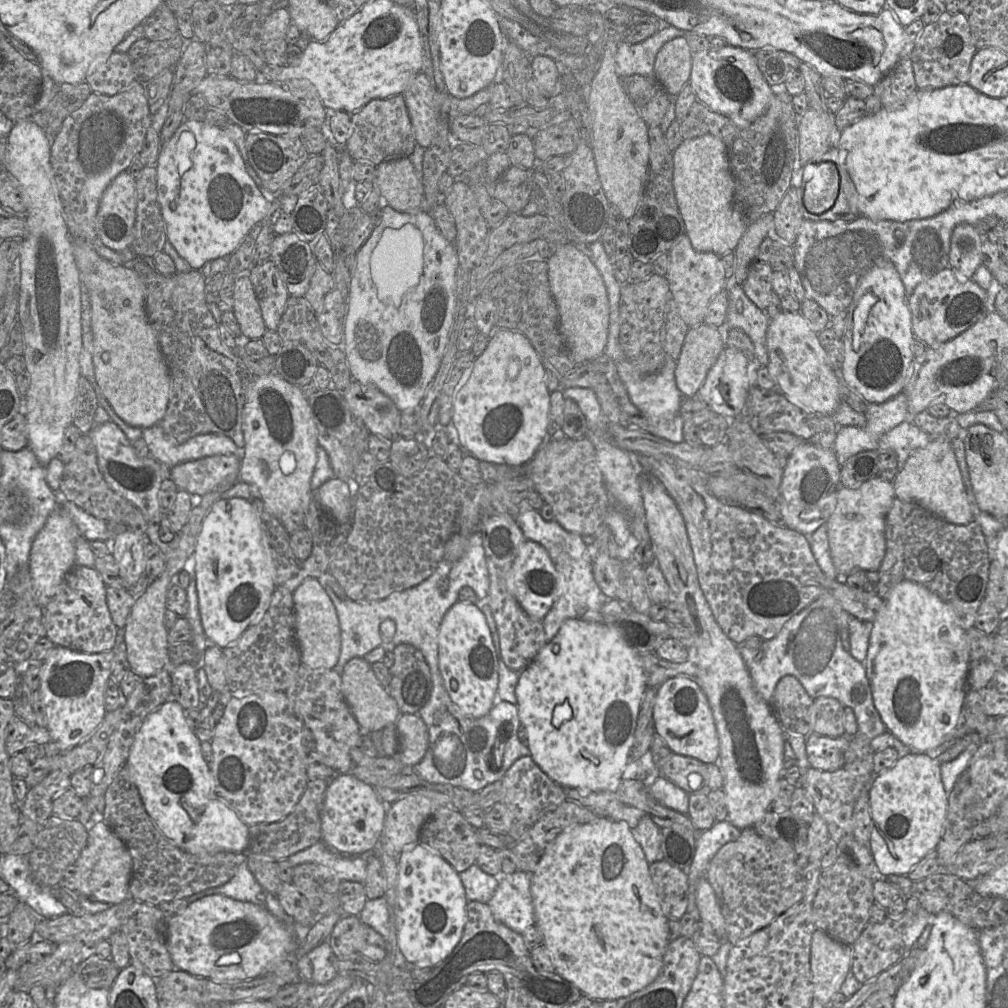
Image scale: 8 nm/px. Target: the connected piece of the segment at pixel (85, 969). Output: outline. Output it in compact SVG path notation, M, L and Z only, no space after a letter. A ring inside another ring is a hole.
M93 955L83 960L75 970L76 976L90 988L110 989L119 974L112 959Z

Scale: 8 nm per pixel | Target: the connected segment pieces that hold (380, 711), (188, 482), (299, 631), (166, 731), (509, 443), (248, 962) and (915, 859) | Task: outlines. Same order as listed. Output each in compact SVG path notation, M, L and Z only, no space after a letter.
M354 657L341 673L342 692L351 712L363 732L380 731L388 724L396 724L401 712L396 701L376 678L371 664L364 657Z
M214 455L195 461L188 461L169 469L171 479L179 490L187 491L191 496L204 496L214 490L227 478L237 478L241 459L233 455Z
M306 578L292 593L295 614L295 637L302 664L310 669L333 669L338 662L341 636L336 609L316 578Z
M168 700L151 712L135 736L125 766L137 786L144 807L161 833L175 846L194 855L221 851L246 853L249 826L219 800L209 768L201 754L200 741L188 726L184 709L176 700Z
M502 329L489 337L488 344L484 352L476 357L472 373L465 385L456 394L453 403L452 424L455 426L460 447L467 453L472 454L479 461L492 463L495 465L507 465L509 467L523 467L535 455L542 444L551 438L547 433L548 414L550 407L550 391L545 383L545 368L541 359L529 340L520 332Z
M214 894L189 903L182 914L173 915L168 920L166 944L176 969L215 983L239 983L254 979L269 967L289 959L296 947L296 934L256 904Z
M927 753L900 756L884 772L874 776L869 787L871 837L869 850L881 874L907 875L928 853L935 850L945 827L948 795L941 779L941 763Z

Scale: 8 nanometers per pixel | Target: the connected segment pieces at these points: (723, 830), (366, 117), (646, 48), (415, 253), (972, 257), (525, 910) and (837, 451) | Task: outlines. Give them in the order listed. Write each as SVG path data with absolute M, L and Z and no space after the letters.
M728 820L715 822L705 831L698 832L695 842L695 855L687 873L688 903L687 911L692 917L700 920L700 913L696 905L696 886L705 877L710 861L719 849L728 842L739 838L741 830Z
M403 95L371 100L359 111L351 114L351 123L352 134L343 148L353 161L368 162L377 167L387 160L408 158L416 146Z
M664 24L654 35L642 42L621 43L615 57L617 74L621 78L631 75L654 78L655 58L660 48L676 37L685 37L686 33L684 30Z
M411 224L383 231L370 258L371 276L381 302L399 307L403 296L418 284L423 271L423 247L422 233Z
M961 223L952 231L949 267L962 278L971 279L981 265L982 237L974 225Z
M518 870L500 876L497 889L487 903L499 923L519 934L535 924L532 874Z
M902 391L886 402L867 403L865 417L866 423L862 427L837 428L833 451L840 466L859 452L877 451L880 438L909 419L906 394Z

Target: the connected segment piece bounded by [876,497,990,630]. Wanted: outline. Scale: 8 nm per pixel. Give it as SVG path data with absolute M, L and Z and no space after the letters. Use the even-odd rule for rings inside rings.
M895 497L885 518L885 555L878 569L879 583L876 595L885 599L892 588L903 580L916 582L948 603L958 616L962 627L975 627L978 608L986 596L990 557L986 538L976 521L959 525L947 522L915 502Z

